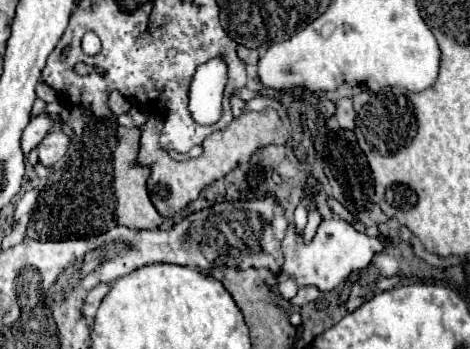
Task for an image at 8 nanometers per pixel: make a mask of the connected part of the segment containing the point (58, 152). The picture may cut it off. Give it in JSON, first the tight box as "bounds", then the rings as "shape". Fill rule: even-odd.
{"bounds":[36,131,70,165],"shape":[[[64,131],[48,133],[44,137],[44,141],[36,147],[38,155],[40,155],[40,163],[42,165],[52,165],[52,163],[60,161],[66,155],[68,145],[70,145],[70,137]]]}

